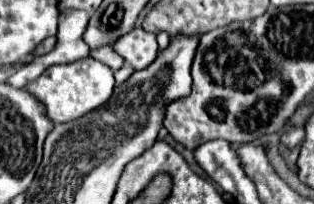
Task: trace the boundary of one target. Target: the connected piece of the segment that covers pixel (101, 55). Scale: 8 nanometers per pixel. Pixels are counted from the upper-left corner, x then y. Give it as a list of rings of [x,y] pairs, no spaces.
[[[103,45],[103,49],[91,49],[91,57],[95,57],[97,61],[103,61],[113,71],[117,71],[123,65],[123,57],[113,49],[112,45]]]

